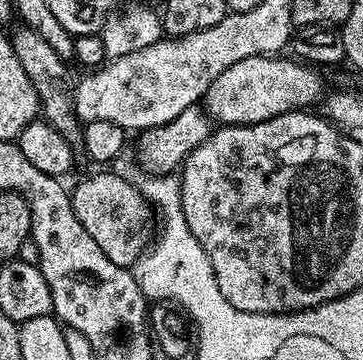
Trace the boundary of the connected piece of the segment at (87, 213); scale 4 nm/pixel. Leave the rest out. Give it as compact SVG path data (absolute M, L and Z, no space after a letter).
M97 173L94 177L83 178L77 186L72 186L71 196L75 219L79 219L79 223L83 223L83 228L87 230L87 235L91 235L95 243L99 243L103 255L107 255L107 259L111 259L111 263L116 265L136 266L138 257L141 256L151 237L151 229L149 233L151 203L141 194L140 188L117 173Z

